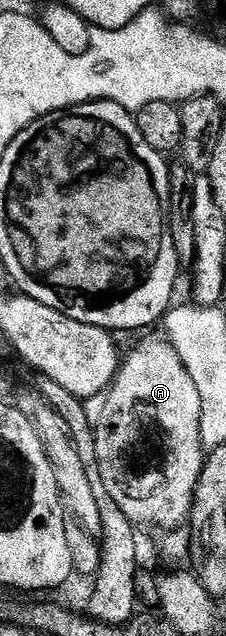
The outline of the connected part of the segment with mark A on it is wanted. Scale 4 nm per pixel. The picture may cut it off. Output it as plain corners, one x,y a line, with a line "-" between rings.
163,337
143,339
128,355
126,352
119,374
115,376
103,401
94,431
101,478
110,496
134,525
148,523
158,529
175,529
186,524
205,458
201,437
203,406
197,385
193,385
181,357
170,342

